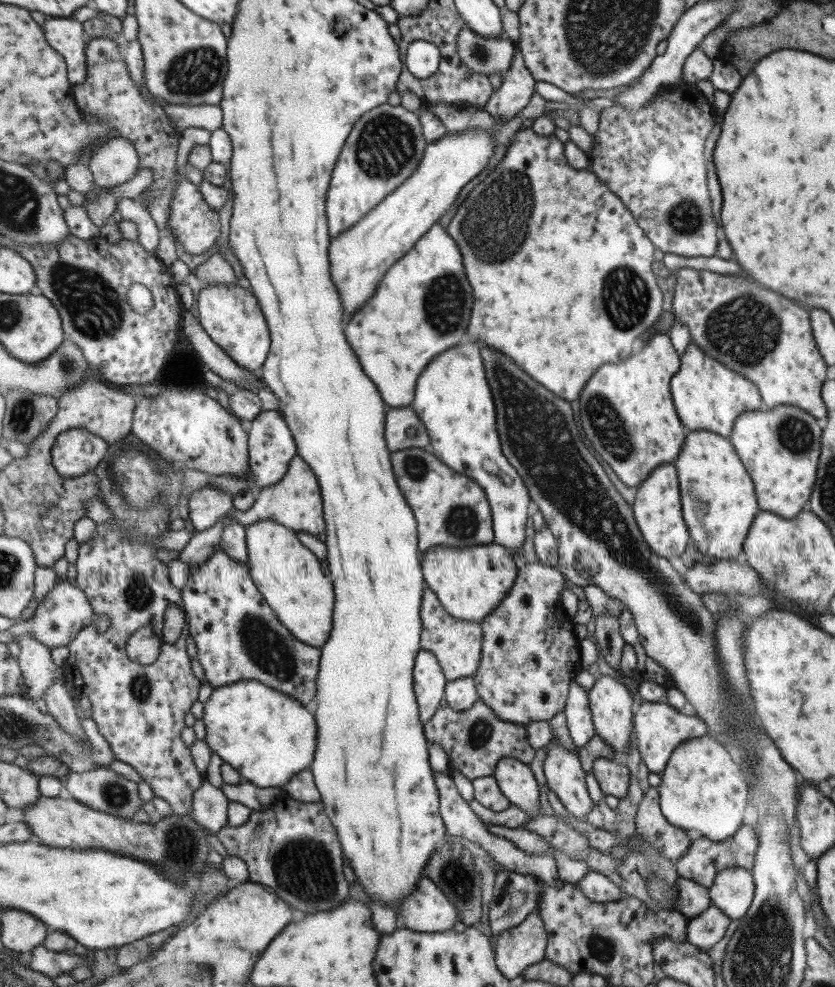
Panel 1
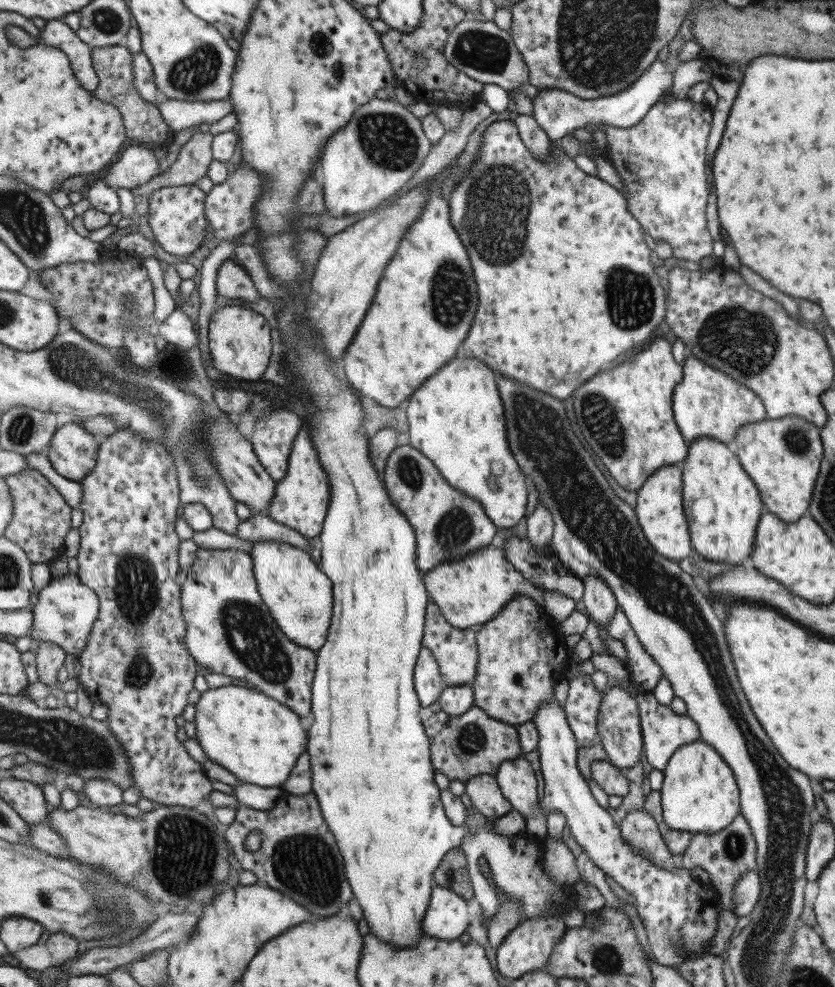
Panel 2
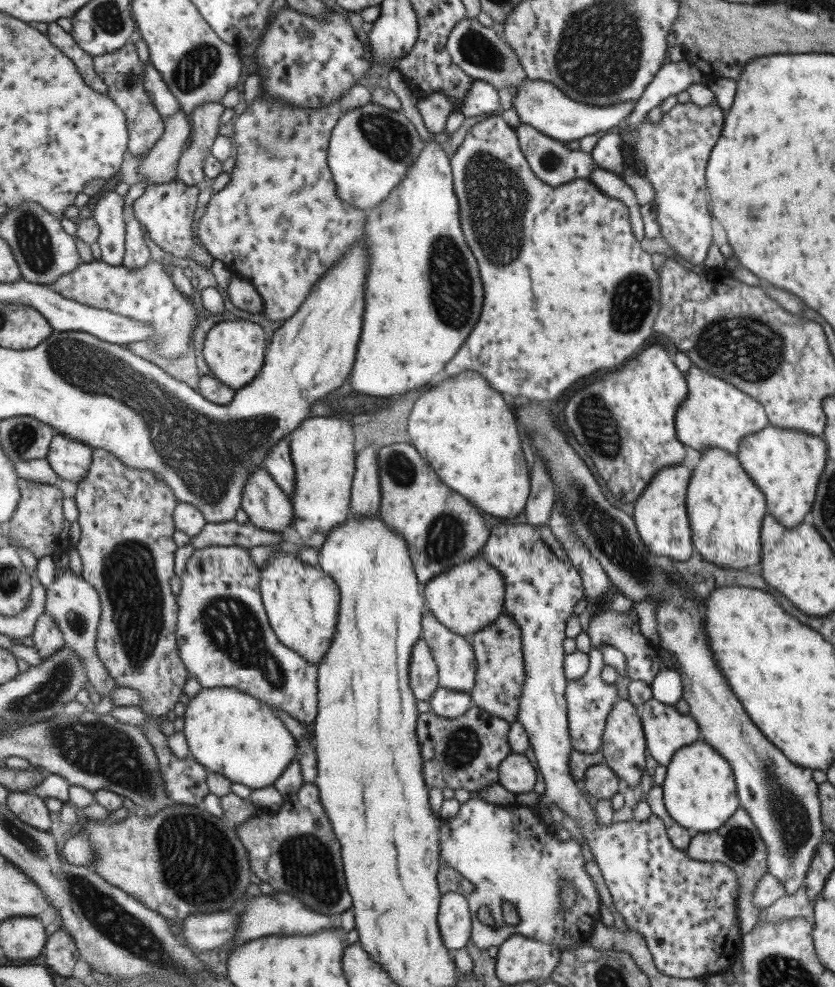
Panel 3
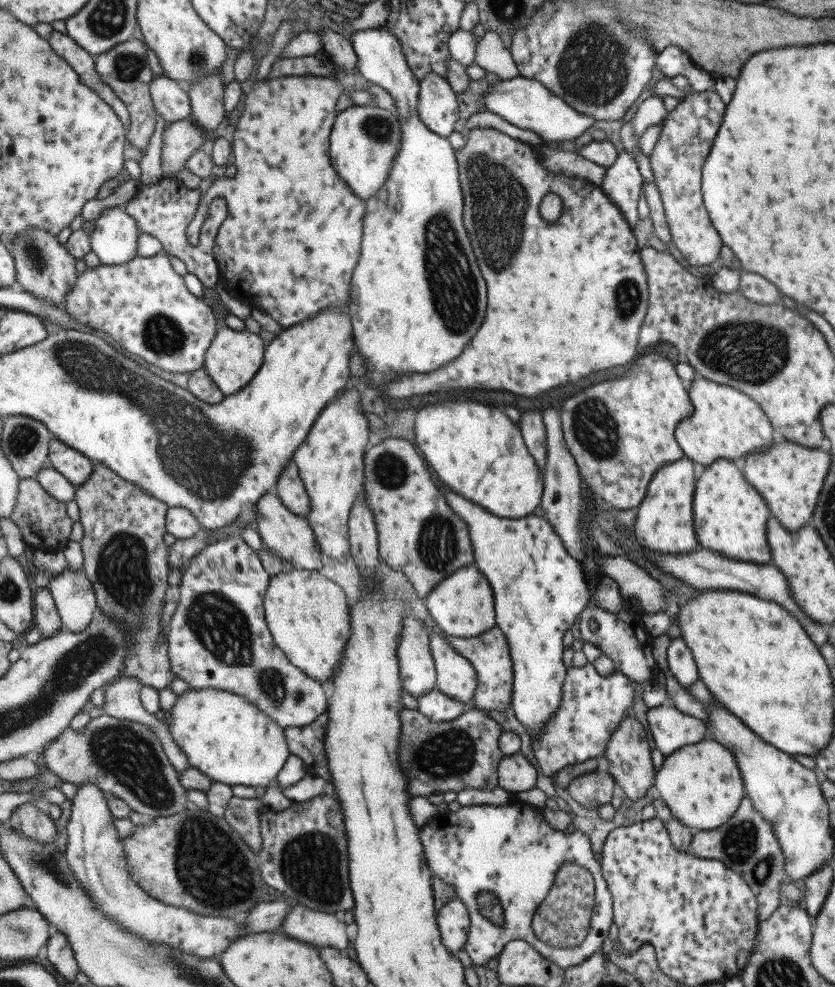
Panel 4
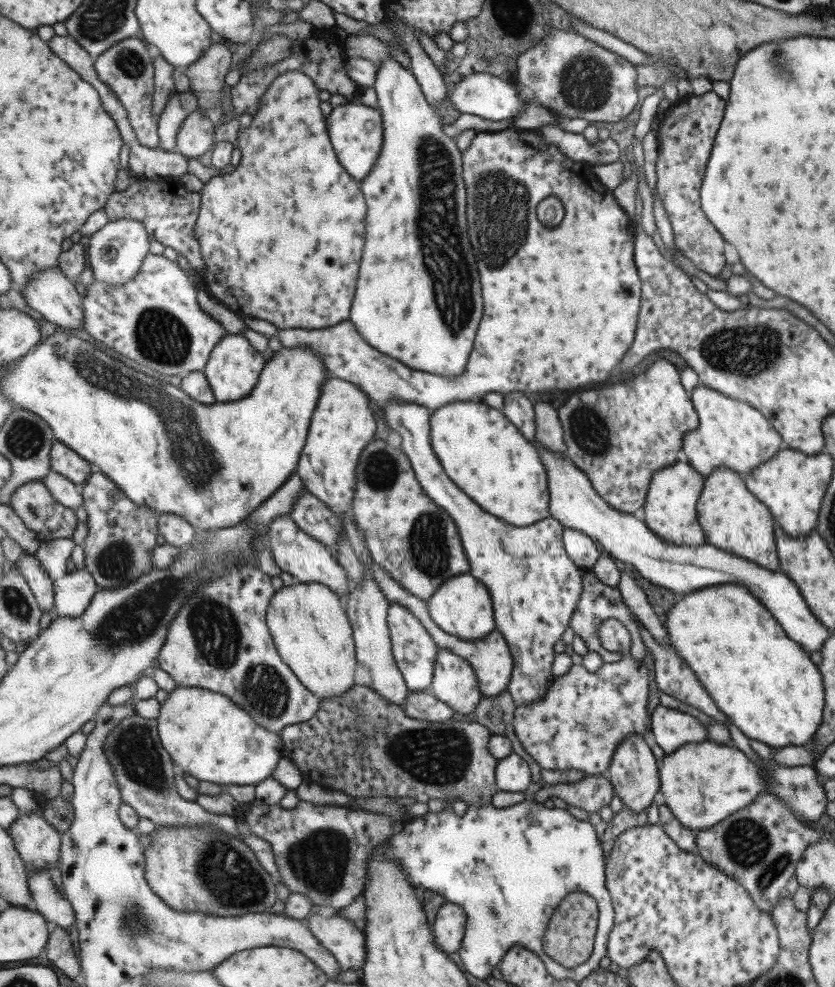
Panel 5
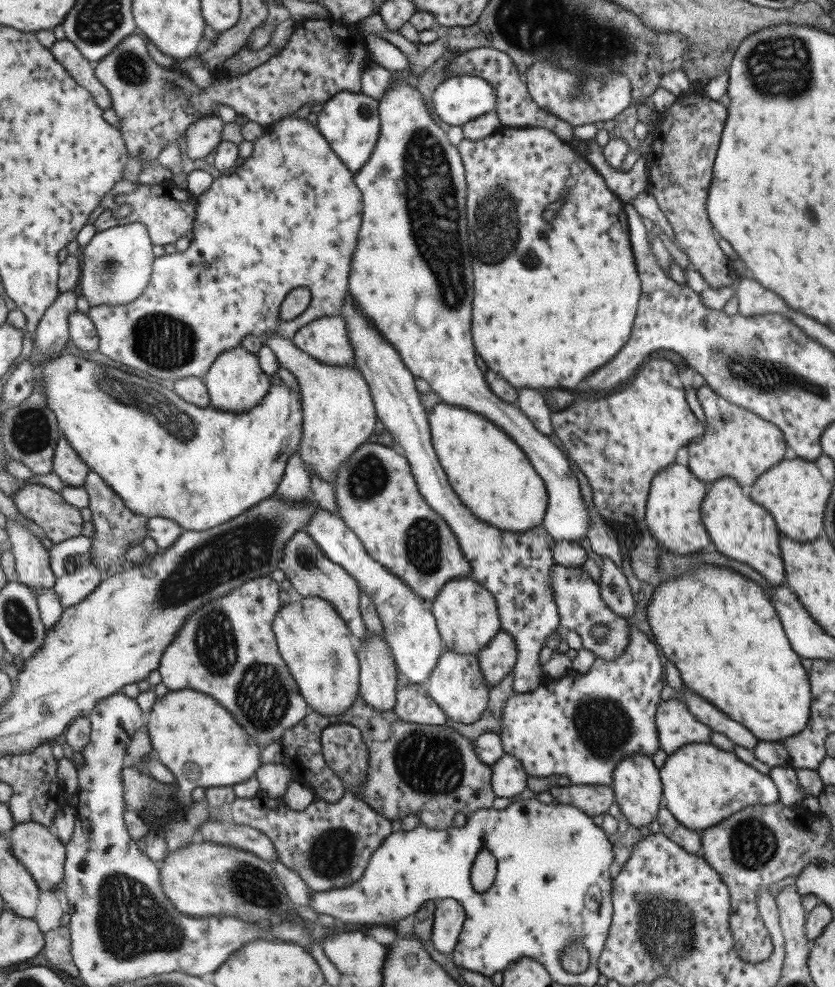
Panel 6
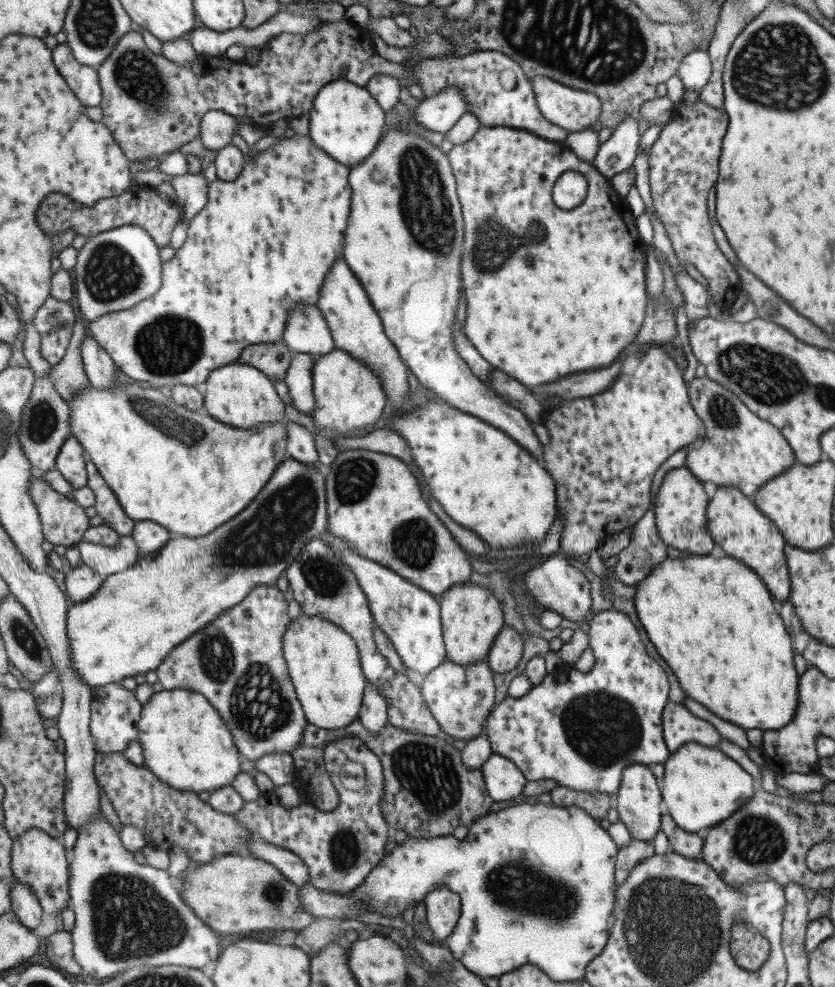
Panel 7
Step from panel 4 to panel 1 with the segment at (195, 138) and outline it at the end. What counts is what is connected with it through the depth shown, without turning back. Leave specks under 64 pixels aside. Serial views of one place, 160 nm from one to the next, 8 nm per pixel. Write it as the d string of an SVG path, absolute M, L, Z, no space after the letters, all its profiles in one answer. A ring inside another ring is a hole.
M164 102L164 109L168 112L172 123L180 131L187 128L205 128L214 131L224 125L224 110L214 104L175 104ZM113 137L96 146L89 160L99 187L121 186L135 178L142 158L136 146L125 137Z

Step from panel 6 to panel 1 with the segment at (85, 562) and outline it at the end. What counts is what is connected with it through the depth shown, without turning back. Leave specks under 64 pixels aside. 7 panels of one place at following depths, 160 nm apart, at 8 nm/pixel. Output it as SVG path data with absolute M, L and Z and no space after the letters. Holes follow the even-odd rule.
M71 579L59 580L56 587L47 594L36 608L30 619L21 619L10 627L9 632L19 638L24 634L32 634L49 648L69 646L72 640L86 627L97 620L97 614L86 592Z

